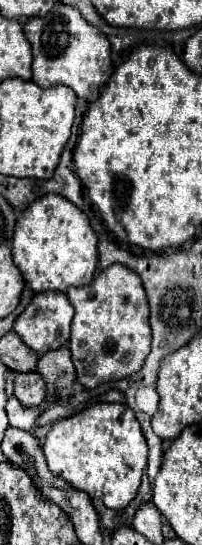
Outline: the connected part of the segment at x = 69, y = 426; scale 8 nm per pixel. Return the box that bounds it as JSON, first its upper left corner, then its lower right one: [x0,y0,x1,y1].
[44,404,148,510]

